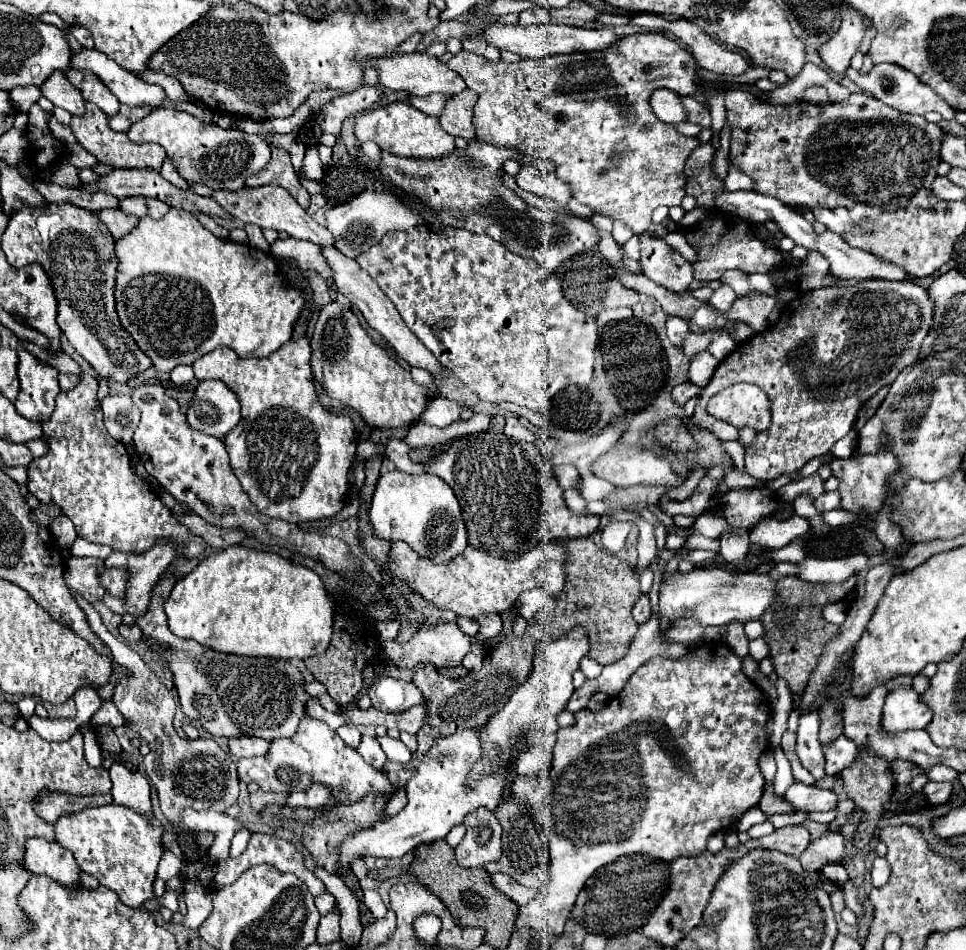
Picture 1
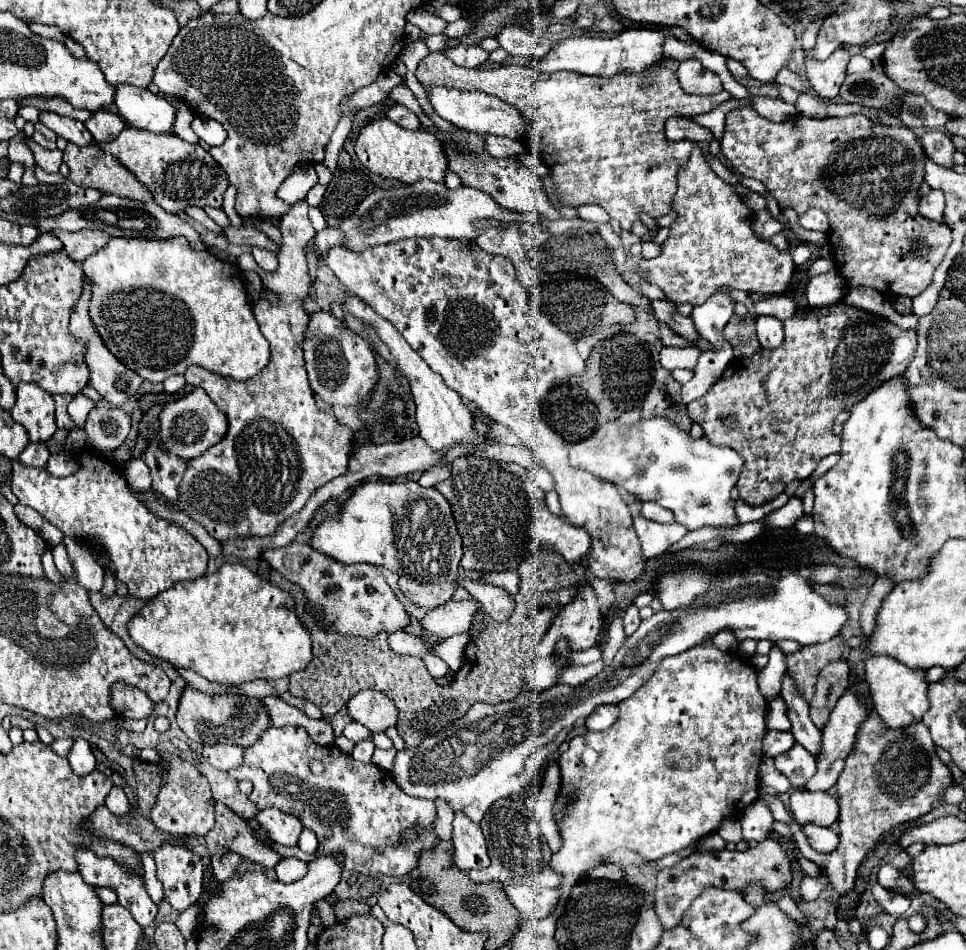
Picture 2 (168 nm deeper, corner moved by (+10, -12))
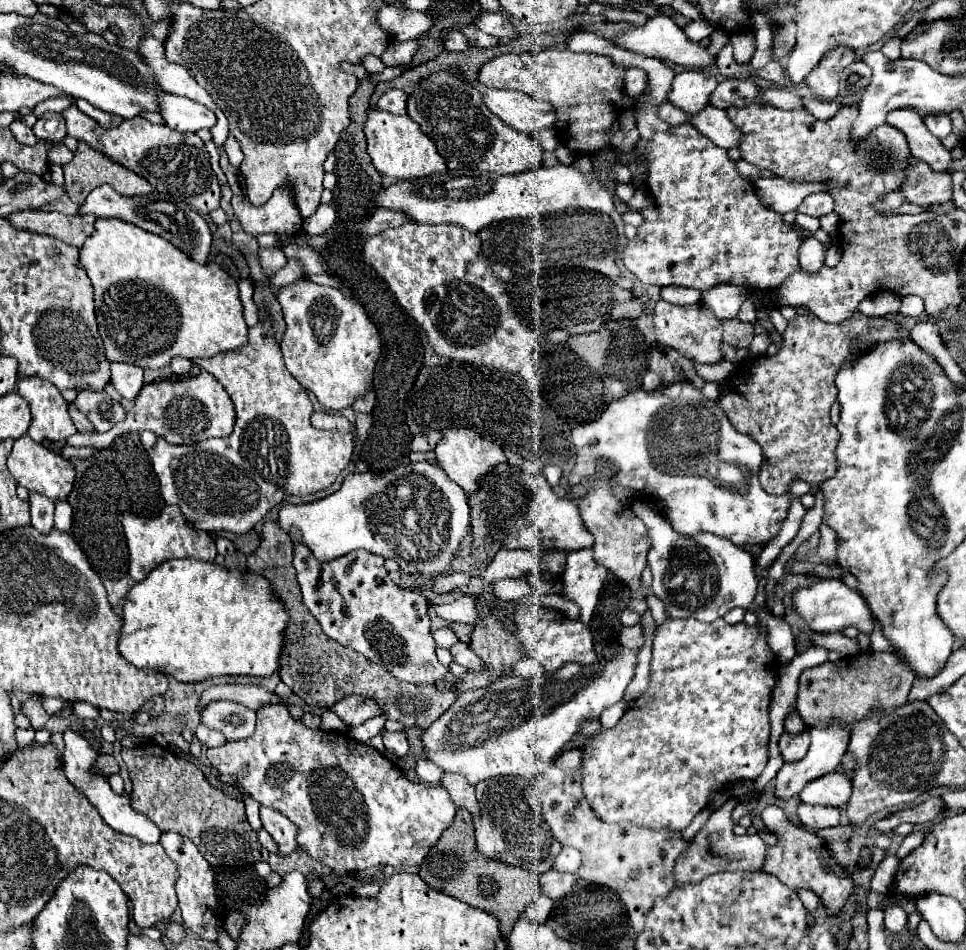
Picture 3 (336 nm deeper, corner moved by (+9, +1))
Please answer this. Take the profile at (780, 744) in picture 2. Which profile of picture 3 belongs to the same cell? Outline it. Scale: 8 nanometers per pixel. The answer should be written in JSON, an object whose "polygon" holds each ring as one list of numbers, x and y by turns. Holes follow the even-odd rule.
{"polygon":[[788,716,784,720,784,732,788,734,798,734,804,730,804,720,800,716]]}

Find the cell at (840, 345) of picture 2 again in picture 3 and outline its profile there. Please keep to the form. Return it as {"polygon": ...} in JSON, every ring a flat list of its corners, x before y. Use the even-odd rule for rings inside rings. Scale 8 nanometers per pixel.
{"polygon":[[858,310,840,324,824,324,812,314,796,314,796,318,788,322,786,332,782,334,782,346,774,356,764,354,758,358,750,358,748,362,740,364,740,368,736,368,736,372,726,382,720,384,720,396,716,400,716,406,728,416,738,432,750,436,762,448,764,462,760,466,758,480,766,492,780,496,788,490,788,484,794,478,802,478,810,484,822,484,824,478,836,472,834,448,840,436,836,426,830,422,830,406,836,398,836,374,846,360,856,360,874,344,904,340,908,336,910,334,902,324,880,316,864,316]]}

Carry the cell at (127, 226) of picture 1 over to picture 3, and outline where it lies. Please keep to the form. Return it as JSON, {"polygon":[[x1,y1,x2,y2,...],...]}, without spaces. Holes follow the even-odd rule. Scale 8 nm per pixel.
{"polygon":[[28,210,28,212,16,212,8,220,16,224,16,228,40,232,54,236,66,244,82,246,84,240,94,232,96,216,66,216,60,212,44,212,44,210]]}

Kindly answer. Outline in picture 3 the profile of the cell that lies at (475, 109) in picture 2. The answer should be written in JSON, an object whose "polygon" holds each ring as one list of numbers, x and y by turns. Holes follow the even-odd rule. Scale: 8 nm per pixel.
{"polygon":[[480,82,472,84,480,94,486,108,496,114,506,126,532,134,536,130,552,128,556,122,556,114,552,106,542,100,532,100,528,94,514,92,514,90,496,90,488,88]]}

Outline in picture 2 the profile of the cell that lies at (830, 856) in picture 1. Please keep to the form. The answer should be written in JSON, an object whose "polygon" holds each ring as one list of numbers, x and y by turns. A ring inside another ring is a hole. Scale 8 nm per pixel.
{"polygon":[[807,823,807,825,803,825,803,831,805,831,805,835,807,835,809,845,811,845,815,851,829,853,829,851,833,851,833,849,837,847,837,843,839,843,837,833,835,833,833,829,829,829,829,827,819,827,819,825]]}

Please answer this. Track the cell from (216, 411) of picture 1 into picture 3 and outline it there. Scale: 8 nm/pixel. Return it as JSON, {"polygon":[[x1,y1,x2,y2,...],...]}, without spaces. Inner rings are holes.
{"polygon":[[200,372,198,376,184,378,184,380,164,380,164,382,146,384,124,422,116,424,112,430,104,434,96,430,78,432,70,436,66,444,76,448,92,446,96,450,104,450,114,442,114,438,130,432,142,432,142,430,154,432,156,436,164,438,168,444,196,444,212,436,228,436,228,432,232,432,234,428,234,420,236,420,236,412,228,392,220,386,220,382,214,380,212,374]]}

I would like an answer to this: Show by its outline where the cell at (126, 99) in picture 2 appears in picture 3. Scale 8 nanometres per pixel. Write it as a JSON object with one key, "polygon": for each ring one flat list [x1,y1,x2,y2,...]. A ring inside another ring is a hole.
{"polygon":[[168,92,158,96,158,114,164,118,166,126,176,132,198,132,200,128,212,128,216,124,212,110,190,98]]}

